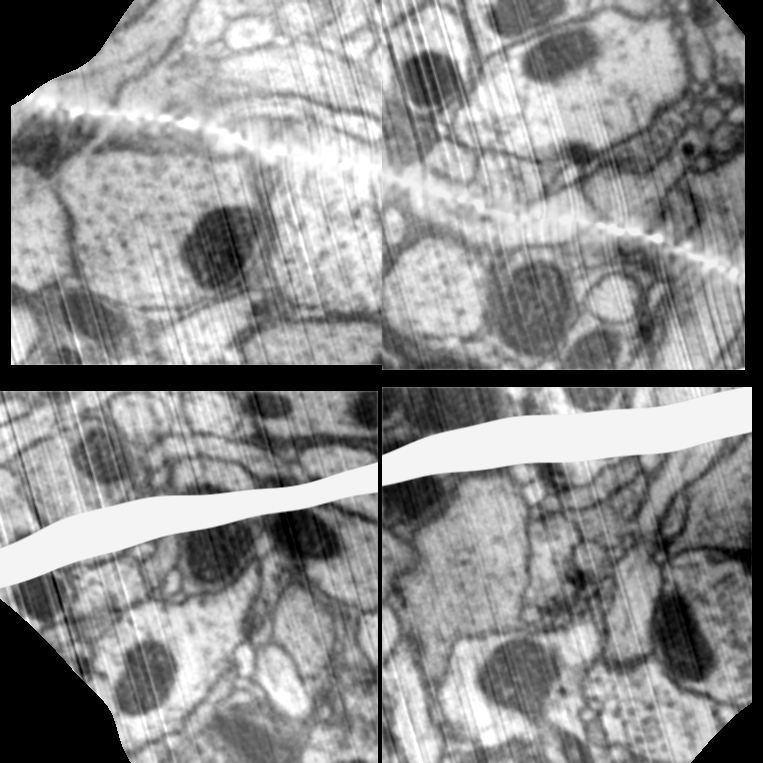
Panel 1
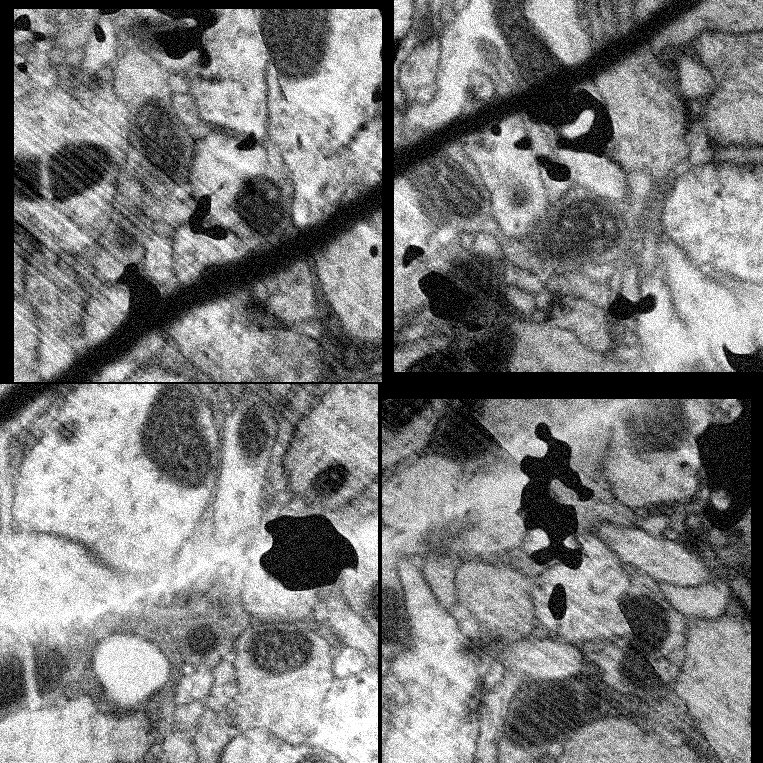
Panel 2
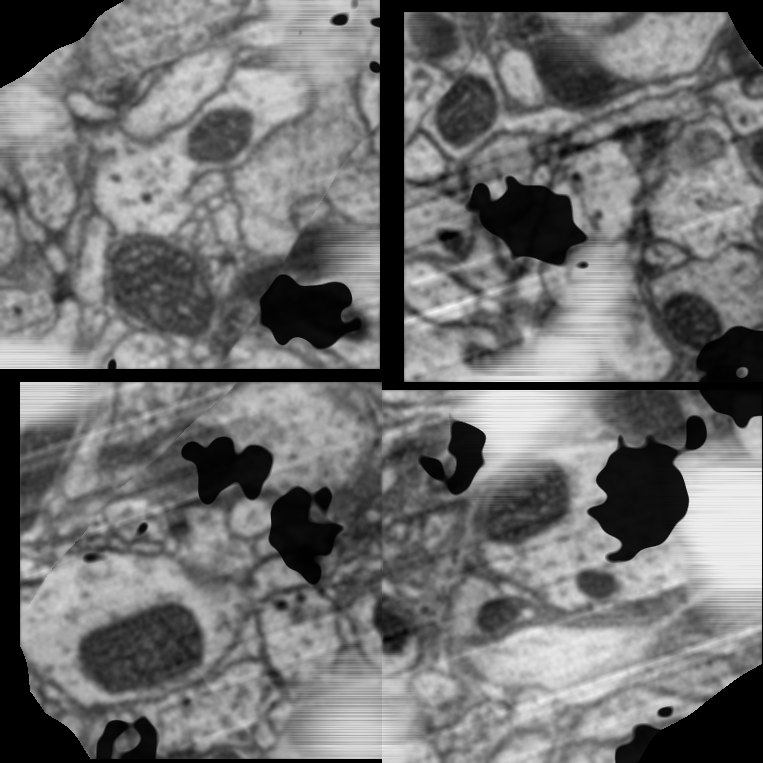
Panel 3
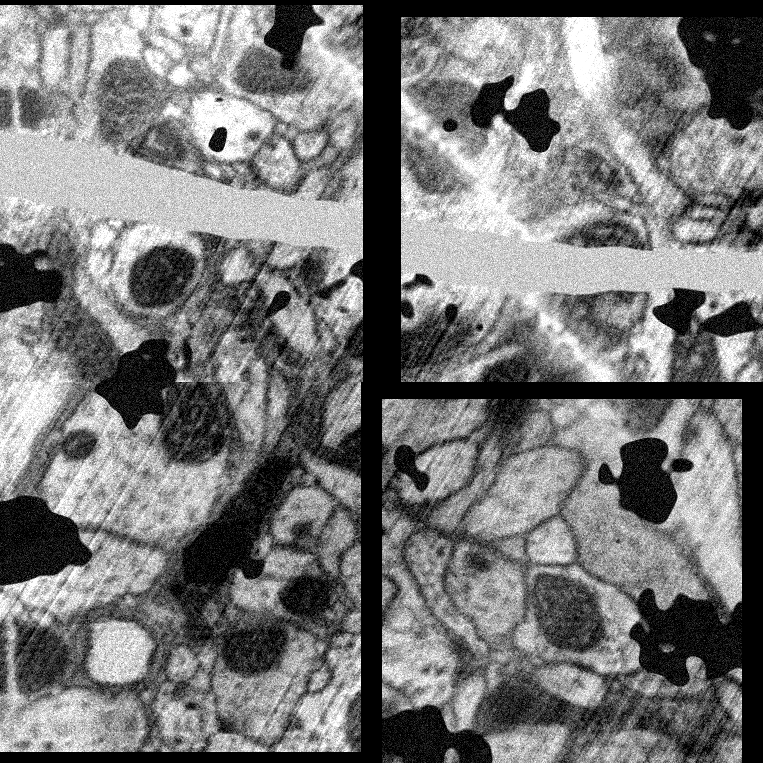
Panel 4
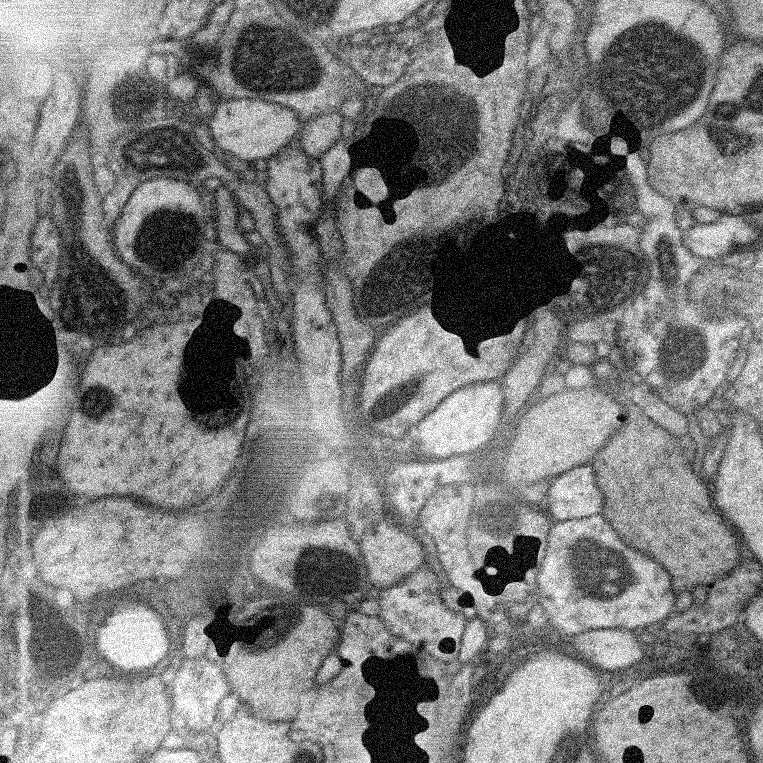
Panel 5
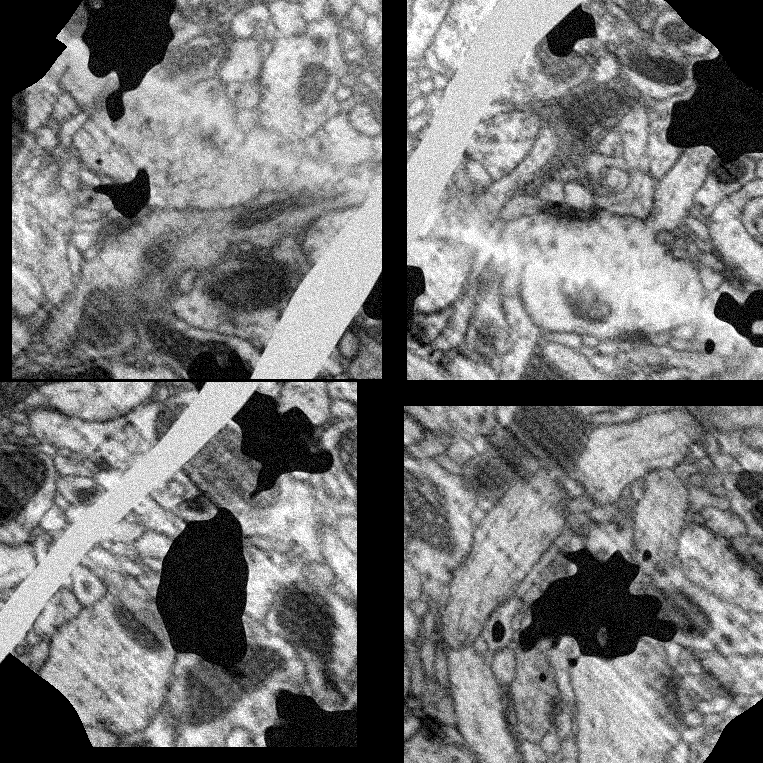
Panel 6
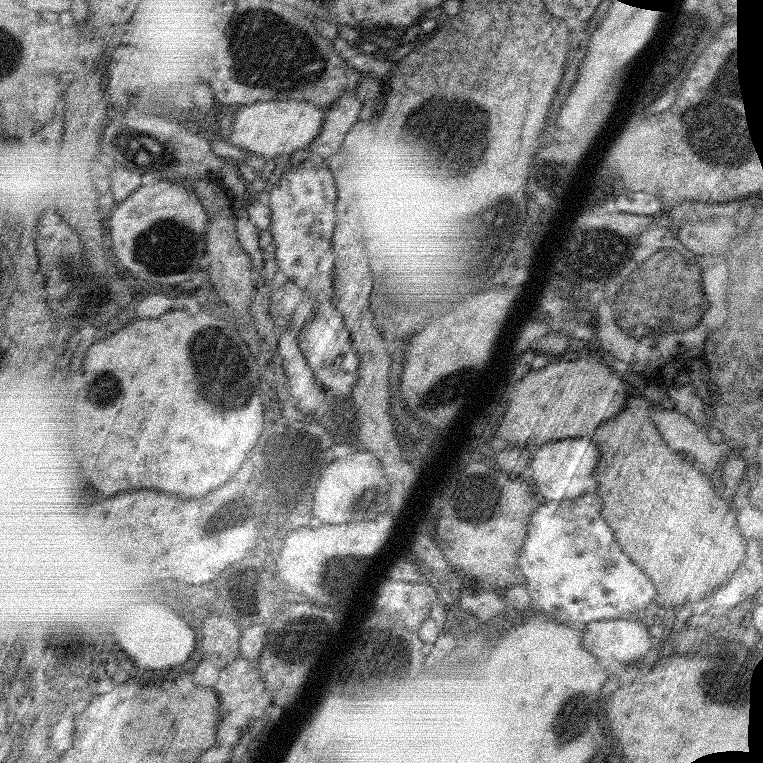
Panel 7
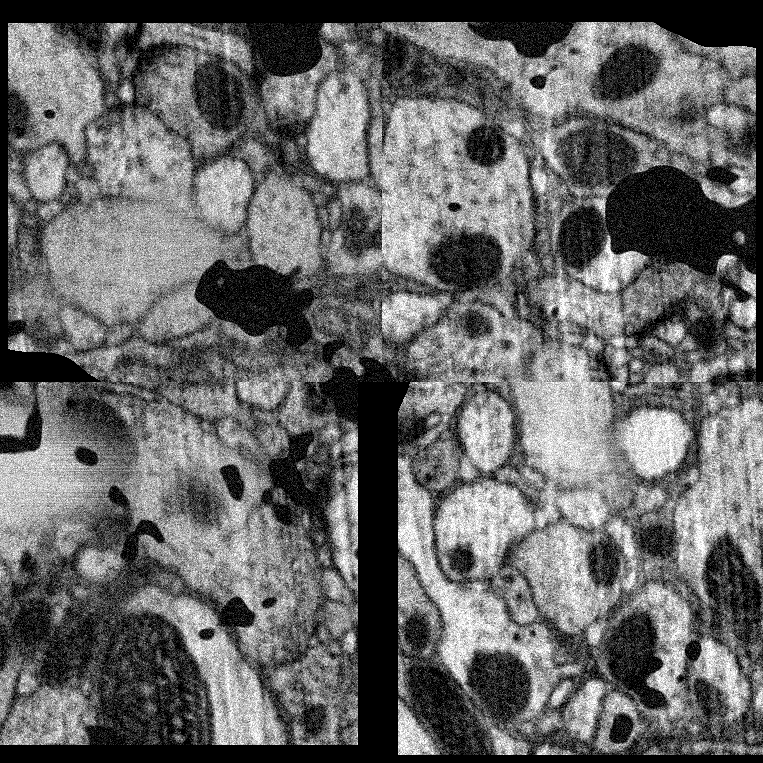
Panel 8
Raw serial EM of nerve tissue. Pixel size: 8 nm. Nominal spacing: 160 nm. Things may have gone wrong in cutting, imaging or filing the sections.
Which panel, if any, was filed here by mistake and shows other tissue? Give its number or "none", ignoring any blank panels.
6

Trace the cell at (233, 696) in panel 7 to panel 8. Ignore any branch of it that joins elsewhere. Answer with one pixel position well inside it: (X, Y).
(584, 508)

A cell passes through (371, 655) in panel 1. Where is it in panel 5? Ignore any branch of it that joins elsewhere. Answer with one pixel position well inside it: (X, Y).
(576, 495)

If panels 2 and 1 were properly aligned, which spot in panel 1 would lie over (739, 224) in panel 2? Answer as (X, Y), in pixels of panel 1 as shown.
(716, 621)

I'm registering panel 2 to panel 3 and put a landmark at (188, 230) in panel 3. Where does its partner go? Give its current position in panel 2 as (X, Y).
(601, 296)

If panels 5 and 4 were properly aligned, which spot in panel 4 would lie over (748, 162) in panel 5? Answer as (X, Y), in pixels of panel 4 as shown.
(760, 156)

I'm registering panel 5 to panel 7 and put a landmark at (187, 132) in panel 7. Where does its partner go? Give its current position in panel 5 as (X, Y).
(181, 128)

